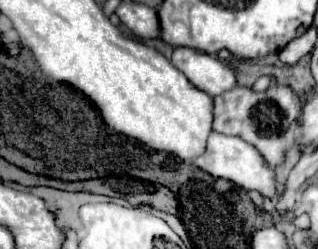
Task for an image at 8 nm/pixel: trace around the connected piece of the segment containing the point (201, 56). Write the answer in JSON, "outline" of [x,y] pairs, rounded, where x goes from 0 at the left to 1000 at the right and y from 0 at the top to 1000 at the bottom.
{"outline":[[[553,193],[541,257],[591,305],[591,321],[667,386],[692,386],[748,337],[742,297],[686,233],[604,193]]]}

